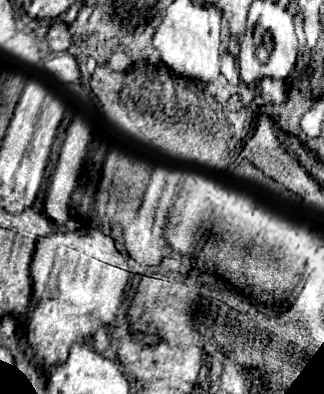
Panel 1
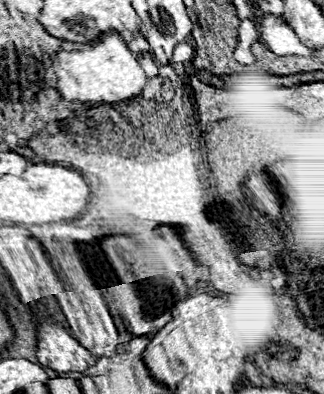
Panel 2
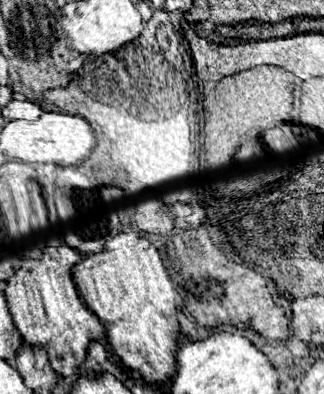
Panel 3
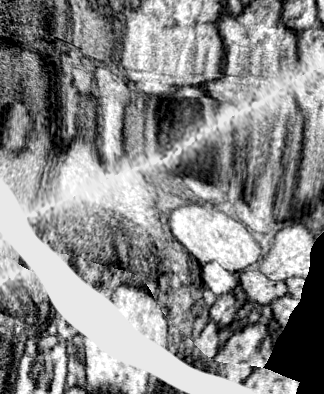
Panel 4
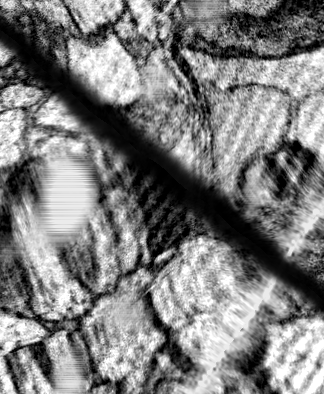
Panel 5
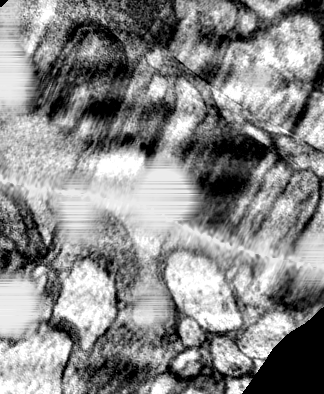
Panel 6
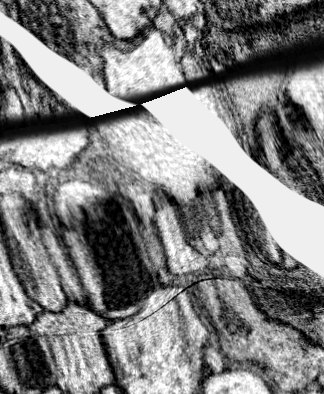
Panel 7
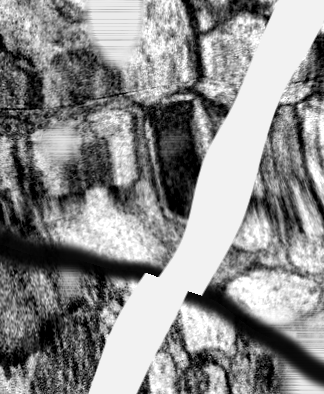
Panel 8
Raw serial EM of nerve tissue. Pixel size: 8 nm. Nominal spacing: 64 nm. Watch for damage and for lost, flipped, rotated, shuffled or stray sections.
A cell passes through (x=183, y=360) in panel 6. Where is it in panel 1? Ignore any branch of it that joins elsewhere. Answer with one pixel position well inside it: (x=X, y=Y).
(x=59, y=38)

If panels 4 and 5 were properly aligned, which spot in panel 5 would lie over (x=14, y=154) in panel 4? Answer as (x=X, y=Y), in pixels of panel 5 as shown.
(x=248, y=160)

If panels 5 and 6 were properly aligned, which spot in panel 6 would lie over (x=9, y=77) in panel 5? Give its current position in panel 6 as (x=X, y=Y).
(x=215, y=376)

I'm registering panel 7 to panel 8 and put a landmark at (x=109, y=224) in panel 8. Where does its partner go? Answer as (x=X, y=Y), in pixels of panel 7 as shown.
(x=168, y=170)

